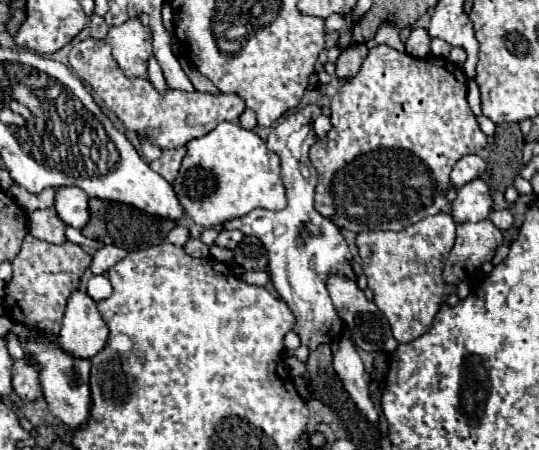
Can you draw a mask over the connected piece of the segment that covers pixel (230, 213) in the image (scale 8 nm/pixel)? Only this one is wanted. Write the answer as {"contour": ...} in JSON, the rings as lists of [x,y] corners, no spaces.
{"contour":[[[223,121],[211,133],[191,139],[185,147],[187,155],[183,157],[173,189],[185,213],[197,225],[205,229],[219,227],[257,207],[281,211],[287,205],[279,175],[279,157],[269,151],[265,141],[253,131],[247,131],[237,123]]]}

